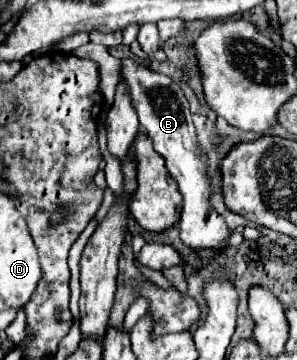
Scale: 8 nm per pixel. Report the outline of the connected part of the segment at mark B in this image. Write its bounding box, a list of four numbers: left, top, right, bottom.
[120,57,230,249]

